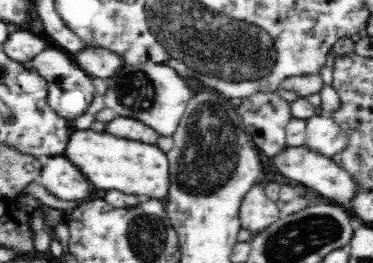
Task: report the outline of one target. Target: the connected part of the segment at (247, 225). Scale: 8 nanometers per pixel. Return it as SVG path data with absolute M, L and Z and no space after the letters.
M254 184L244 194L239 211L242 228L250 230L253 234L268 228L270 224L276 222L282 216L280 204L276 204L268 198L260 184Z

